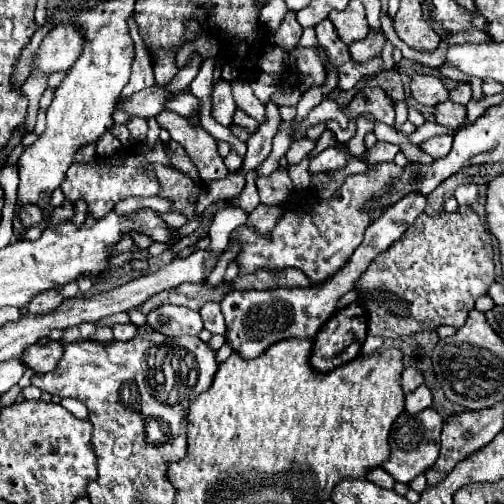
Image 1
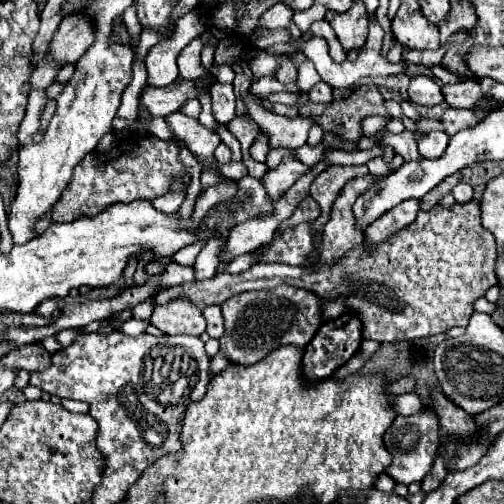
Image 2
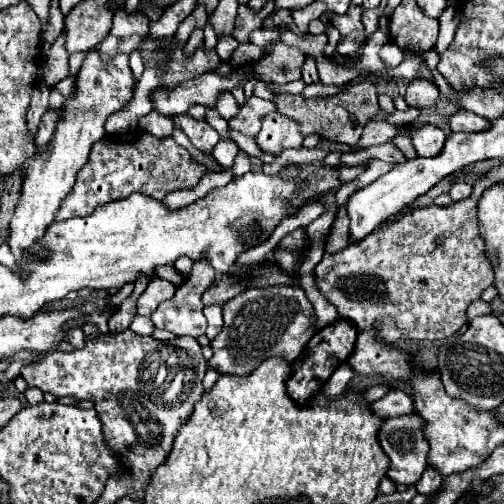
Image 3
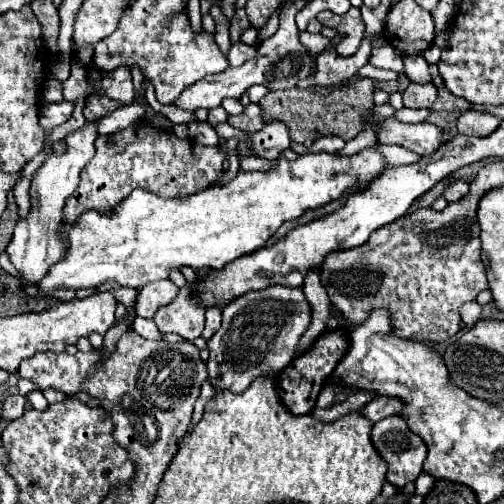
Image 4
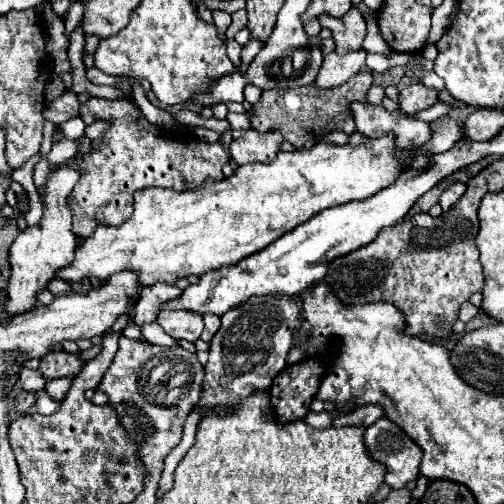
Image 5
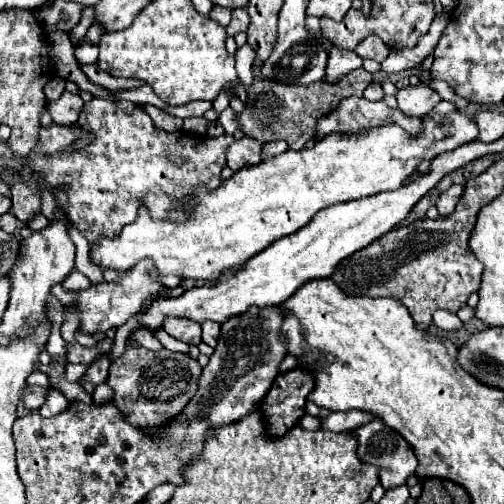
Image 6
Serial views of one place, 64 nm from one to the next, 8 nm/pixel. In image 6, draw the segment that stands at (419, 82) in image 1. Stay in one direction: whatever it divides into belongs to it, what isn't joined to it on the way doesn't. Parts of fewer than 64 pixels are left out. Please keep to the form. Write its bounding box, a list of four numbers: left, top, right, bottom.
[396,84,440,116]

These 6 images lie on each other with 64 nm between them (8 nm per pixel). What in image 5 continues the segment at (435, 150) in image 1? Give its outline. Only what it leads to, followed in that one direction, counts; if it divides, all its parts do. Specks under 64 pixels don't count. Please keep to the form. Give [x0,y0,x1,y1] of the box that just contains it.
[352,102,432,148]

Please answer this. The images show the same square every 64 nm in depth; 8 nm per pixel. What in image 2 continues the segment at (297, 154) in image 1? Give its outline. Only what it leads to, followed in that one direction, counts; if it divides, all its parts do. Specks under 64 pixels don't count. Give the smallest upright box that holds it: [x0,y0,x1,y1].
[266,148,295,169]

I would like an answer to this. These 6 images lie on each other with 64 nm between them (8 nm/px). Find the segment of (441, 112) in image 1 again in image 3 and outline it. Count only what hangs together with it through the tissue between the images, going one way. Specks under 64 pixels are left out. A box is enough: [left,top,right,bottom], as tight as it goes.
[448,110,490,132]

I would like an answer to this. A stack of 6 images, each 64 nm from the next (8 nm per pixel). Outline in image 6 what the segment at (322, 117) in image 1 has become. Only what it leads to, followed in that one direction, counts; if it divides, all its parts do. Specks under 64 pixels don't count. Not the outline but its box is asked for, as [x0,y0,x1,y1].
[226,136,264,170]

